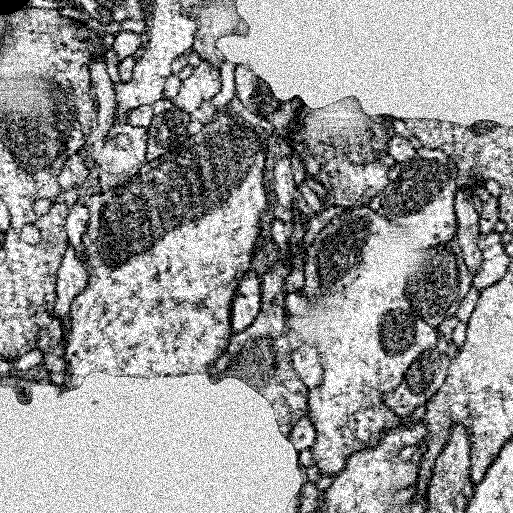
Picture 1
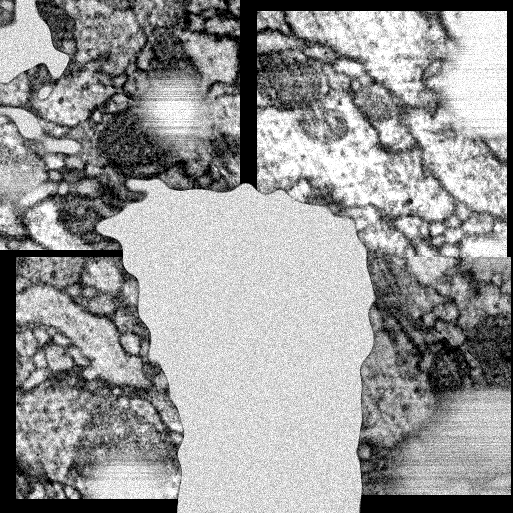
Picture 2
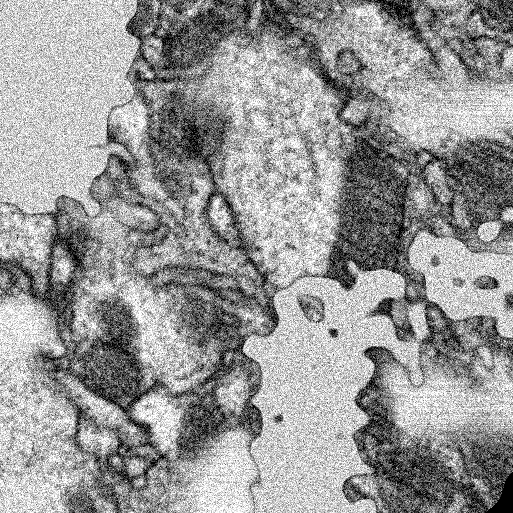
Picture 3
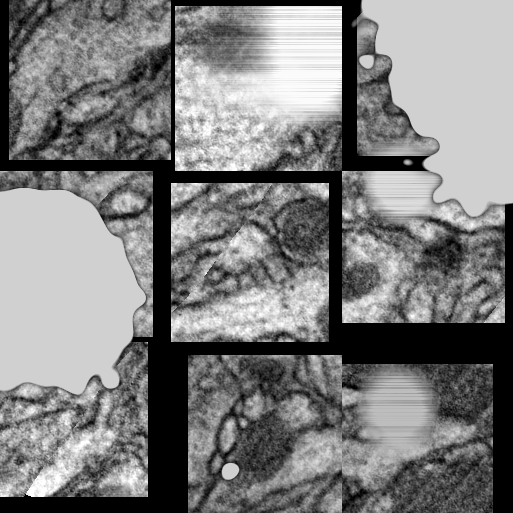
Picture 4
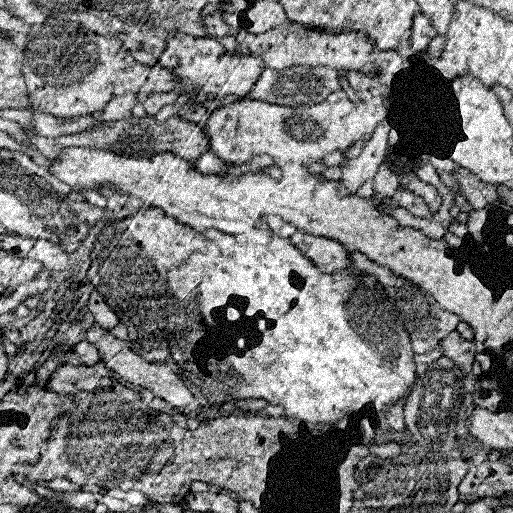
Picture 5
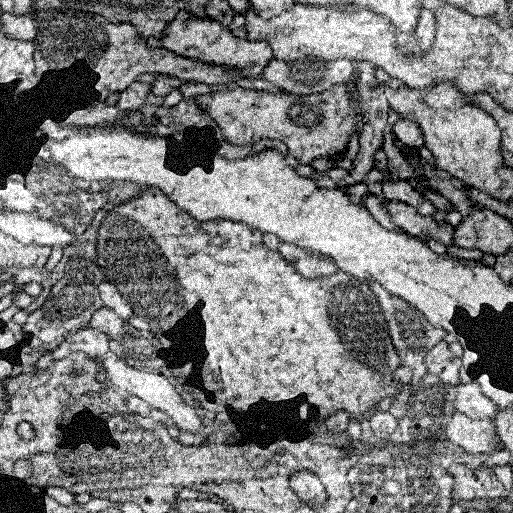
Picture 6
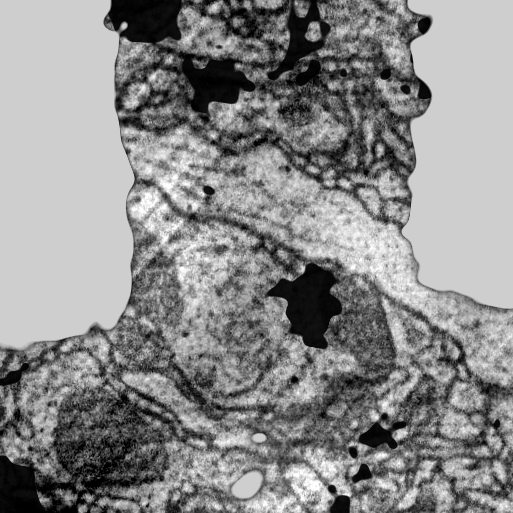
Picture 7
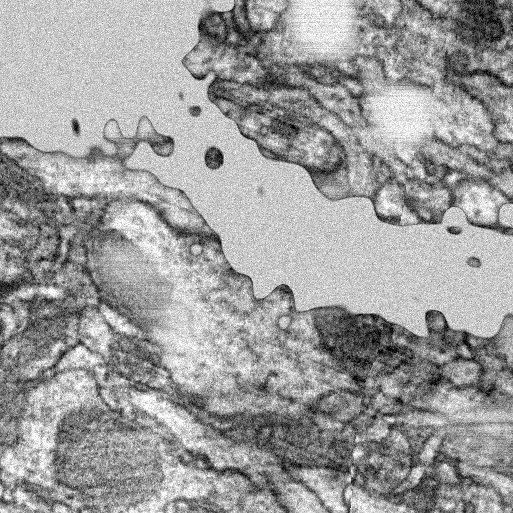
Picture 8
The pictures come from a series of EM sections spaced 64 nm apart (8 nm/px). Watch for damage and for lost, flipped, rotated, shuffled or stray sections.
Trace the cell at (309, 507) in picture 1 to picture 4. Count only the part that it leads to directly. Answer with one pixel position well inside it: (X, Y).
(183, 266)

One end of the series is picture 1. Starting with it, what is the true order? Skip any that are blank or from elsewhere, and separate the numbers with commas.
1, 2, 3, 4, 5, 6, 7, 8

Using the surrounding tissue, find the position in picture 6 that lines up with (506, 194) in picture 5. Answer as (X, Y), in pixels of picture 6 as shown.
(496, 205)

